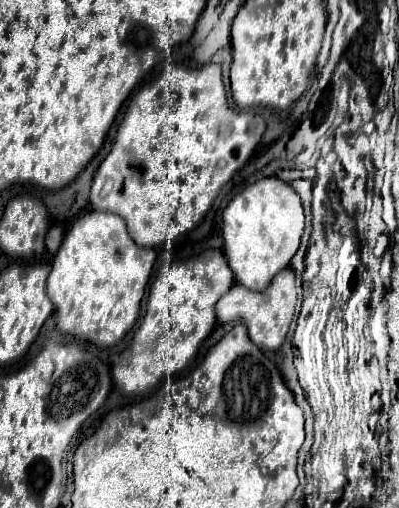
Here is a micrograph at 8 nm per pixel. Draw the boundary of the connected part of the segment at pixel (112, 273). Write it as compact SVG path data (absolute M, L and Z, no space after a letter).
M89 212L73 222L47 280L61 334L87 340L99 348L115 346L137 322L141 298L155 262L153 248L139 248L127 234L125 220L113 212Z

